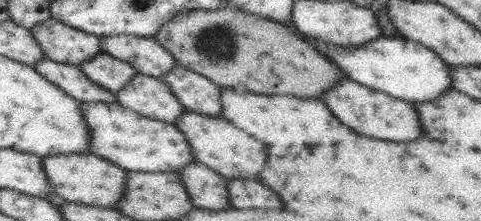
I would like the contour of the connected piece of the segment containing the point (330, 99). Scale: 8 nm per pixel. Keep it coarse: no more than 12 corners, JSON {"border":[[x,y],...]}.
{"border":[[345,78],[319,99],[360,135],[426,139],[414,106]]}

